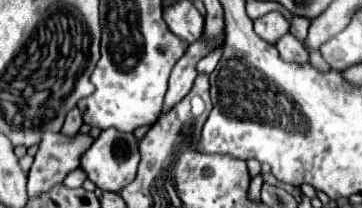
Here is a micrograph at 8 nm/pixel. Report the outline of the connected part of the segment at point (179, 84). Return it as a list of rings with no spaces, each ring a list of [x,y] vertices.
[[[196,41],[188,47],[188,51],[182,55],[182,59],[174,65],[172,75],[170,75],[170,85],[168,85],[168,93],[164,99],[164,107],[162,107],[162,115],[168,113],[176,103],[180,103],[188,91],[192,89],[192,83],[196,79],[196,61],[206,57],[212,51],[212,47],[204,41]]]

